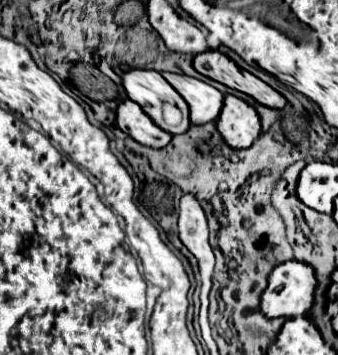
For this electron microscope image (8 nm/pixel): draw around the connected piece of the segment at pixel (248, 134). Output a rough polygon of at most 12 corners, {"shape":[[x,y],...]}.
{"shape":[[227,95],[215,121],[231,149],[247,149],[261,133],[259,115]]}

